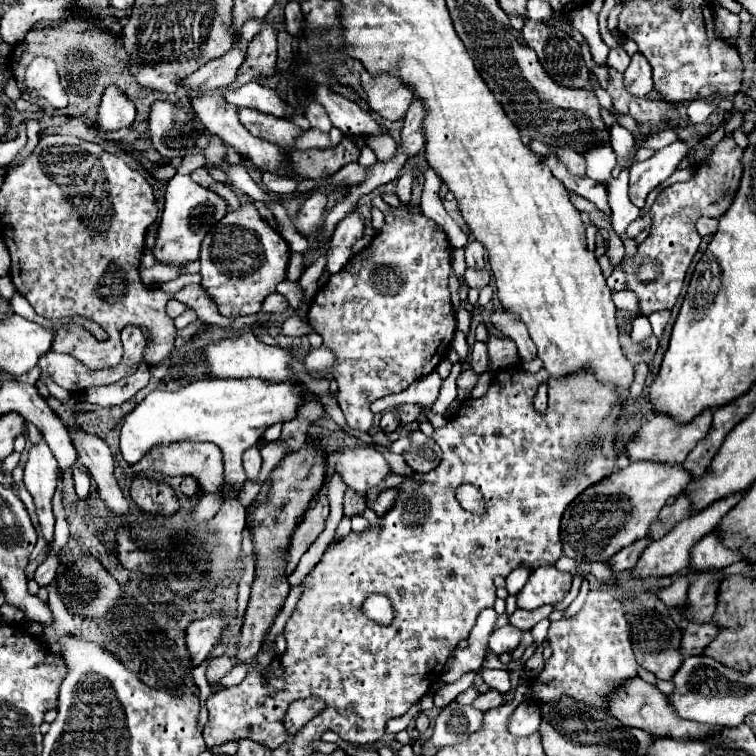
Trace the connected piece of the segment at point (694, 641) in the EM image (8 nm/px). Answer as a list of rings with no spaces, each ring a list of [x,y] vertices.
[[[688,623],[678,649],[680,649],[680,653],[684,657],[688,657],[688,655],[700,655],[704,651],[704,647],[708,647],[710,641],[716,635],[718,635],[718,627],[714,623],[704,623],[704,625]]]

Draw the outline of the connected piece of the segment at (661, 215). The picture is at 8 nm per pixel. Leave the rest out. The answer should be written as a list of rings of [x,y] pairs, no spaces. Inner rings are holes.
[[[728,133],[714,149],[710,151],[710,157],[702,161],[692,179],[684,183],[674,183],[668,189],[664,189],[658,197],[656,203],[650,209],[650,219],[652,219],[652,231],[644,243],[638,245],[636,257],[622,261],[620,269],[626,273],[626,289],[634,291],[638,297],[638,307],[640,315],[648,317],[650,313],[672,309],[680,291],[682,283],[686,277],[686,271],[692,263],[692,257],[696,255],[702,237],[696,231],[696,221],[700,217],[714,217],[720,219],[732,205],[736,191],[740,189],[740,179],[742,179],[742,147],[736,145],[732,133]],[[644,259],[658,259],[662,265],[662,275],[658,281],[652,283],[640,283],[636,279],[636,267],[644,263]]]

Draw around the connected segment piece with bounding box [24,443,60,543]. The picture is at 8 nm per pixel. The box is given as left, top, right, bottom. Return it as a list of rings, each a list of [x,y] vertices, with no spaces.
[[[40,443],[30,449],[30,457],[24,467],[24,485],[34,497],[40,531],[48,543],[54,541],[56,517],[52,513],[52,495],[56,489],[58,473],[58,463],[46,443]]]

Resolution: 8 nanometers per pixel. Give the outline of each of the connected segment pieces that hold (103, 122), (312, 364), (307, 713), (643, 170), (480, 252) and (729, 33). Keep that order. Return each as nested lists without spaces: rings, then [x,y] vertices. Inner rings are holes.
[[[110,85],[100,103],[100,113],[98,113],[98,123],[102,131],[118,131],[124,127],[132,127],[134,123],[134,103],[128,99],[116,85]]]
[[[326,347],[312,349],[306,355],[306,359],[304,359],[304,365],[306,365],[308,373],[318,373],[318,375],[322,375],[326,379],[330,379],[330,367],[332,367],[332,363],[334,363],[334,355]]]
[[[308,697],[308,699],[294,701],[288,707],[285,716],[285,726],[288,733],[294,736],[310,719],[314,719],[320,711],[324,711],[324,707],[326,707],[326,703],[318,697]]]
[[[674,141],[672,145],[656,151],[654,157],[642,163],[634,163],[630,169],[630,199],[636,207],[644,207],[648,193],[668,179],[678,163],[688,155],[688,145],[684,141]]]
[[[476,241],[466,245],[466,267],[474,267],[474,269],[484,269],[486,267],[484,245],[480,245]]]
[[[718,7],[714,23],[716,23],[716,35],[720,39],[726,39],[732,47],[736,47],[736,41],[740,37],[740,19],[738,19],[738,15],[726,11],[724,7]]]

